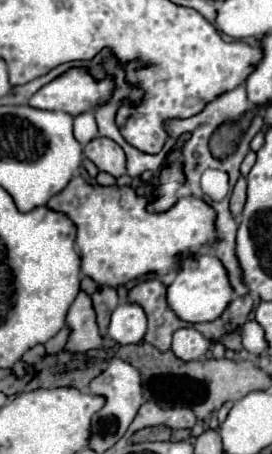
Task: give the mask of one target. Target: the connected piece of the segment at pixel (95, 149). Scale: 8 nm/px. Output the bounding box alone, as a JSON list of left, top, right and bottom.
[83,137,125,179]

